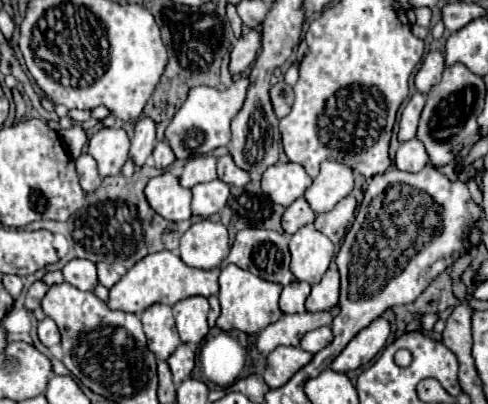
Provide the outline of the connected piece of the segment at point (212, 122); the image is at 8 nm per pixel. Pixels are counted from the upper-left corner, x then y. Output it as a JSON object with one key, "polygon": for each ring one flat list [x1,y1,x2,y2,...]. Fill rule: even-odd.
{"polygon":[[241,76,239,80,233,82,233,86,225,90,217,90,209,86,193,88,165,130,165,140,171,146,175,158,187,160,191,156,207,154,219,146,227,146,231,138,231,130,229,130,231,118,241,110,247,86,249,86,249,80]]}

